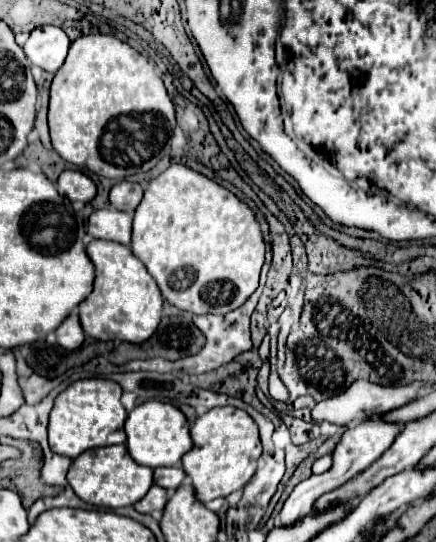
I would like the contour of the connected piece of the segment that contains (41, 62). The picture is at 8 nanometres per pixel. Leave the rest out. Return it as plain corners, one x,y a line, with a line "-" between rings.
46,25
36,27
30,33
30,39
24,43
24,53
32,65
38,65
48,73
56,73
66,59
68,45
70,39
60,27

